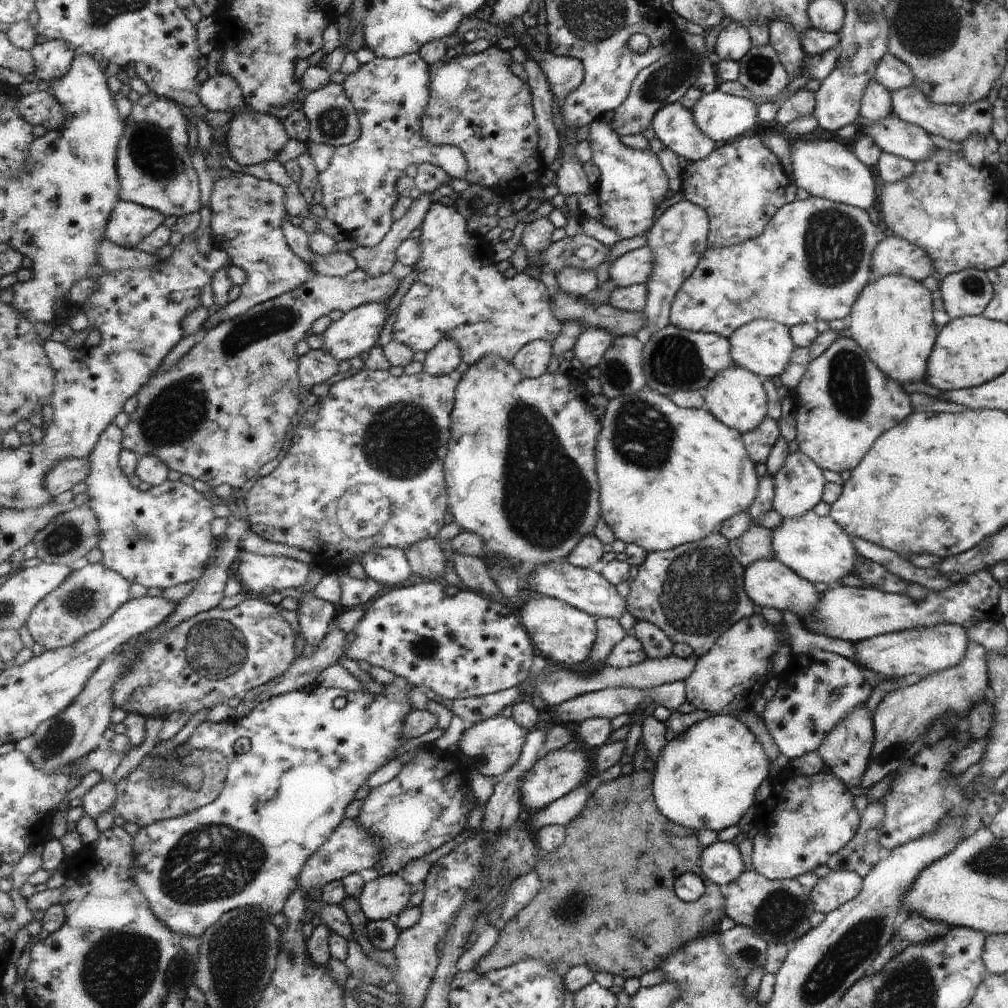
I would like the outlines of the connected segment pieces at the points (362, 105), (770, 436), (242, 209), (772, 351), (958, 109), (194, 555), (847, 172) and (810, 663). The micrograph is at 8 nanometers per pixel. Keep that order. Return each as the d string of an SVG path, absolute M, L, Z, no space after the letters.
M418 53L397 59L376 57L371 63L361 65L357 71L345 76L342 83L363 124L361 138L357 143L341 147L307 142L307 152L320 169L321 206L327 218L342 230L345 237L354 239L363 247L378 246L398 222L393 220L393 208L397 208L397 200L401 200L401 188L397 188L397 184L401 184L405 168L429 162L443 168L451 179L466 178L468 165L463 152L452 145L433 145L422 133L432 94L433 70Z
M765 416L752 431L745 432L743 435L744 447L754 462L763 464L777 436L780 435L776 421Z
M244 173L227 176L220 174L213 181L209 205L211 234L227 252L233 264L245 272L246 282L241 286L241 295L235 302L227 303L227 306L221 307L215 316L205 322L208 330L296 290L317 274L287 244L283 229L286 215L289 214L286 208L287 192L281 184L259 180Z
M752 320L733 331L727 340L732 345L731 355L735 365L771 381L783 372L783 368L787 368L789 354L795 348L789 338L789 327L773 320Z
M910 85L907 88L897 88L897 90L889 92L889 100L891 100L891 112L897 118L921 128L928 135L933 134L933 136L962 144L963 140L969 138L971 134L979 134L984 140L991 132L992 105L987 103L986 98L971 104L937 105Z
M111 424L92 453L92 472L86 483L87 506L99 520L102 564L120 573L128 582L146 588L167 590L201 579L216 556L217 538L212 534L213 504L195 488L167 480L159 487L139 492L121 471L124 430Z
M789 138L787 143L791 156L790 180L793 185L803 188L811 196L851 205L865 212L877 205L873 176L845 146L831 140L805 141L802 138Z
M823 650L790 656L788 665L778 675L776 692L761 714L778 752L793 760L817 750L835 724L868 699L872 687L865 684L861 671L848 658Z

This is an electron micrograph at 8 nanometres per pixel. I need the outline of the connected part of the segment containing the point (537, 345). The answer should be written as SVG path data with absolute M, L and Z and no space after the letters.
M537 340L525 346L515 356L512 364L523 376L529 379L537 379L544 376L547 370L549 370L553 354L553 344L543 340Z

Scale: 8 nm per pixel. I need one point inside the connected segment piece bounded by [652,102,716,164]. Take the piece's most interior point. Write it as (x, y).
(673, 125)

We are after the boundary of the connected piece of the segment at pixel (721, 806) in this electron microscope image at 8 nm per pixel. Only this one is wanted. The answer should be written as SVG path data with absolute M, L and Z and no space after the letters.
M709 715L693 723L685 732L671 739L656 761L653 776L653 792L657 808L673 822L691 830L715 830L715 832L735 826L740 817L755 805L755 790L768 779L769 758L753 736L753 733L733 715Z

